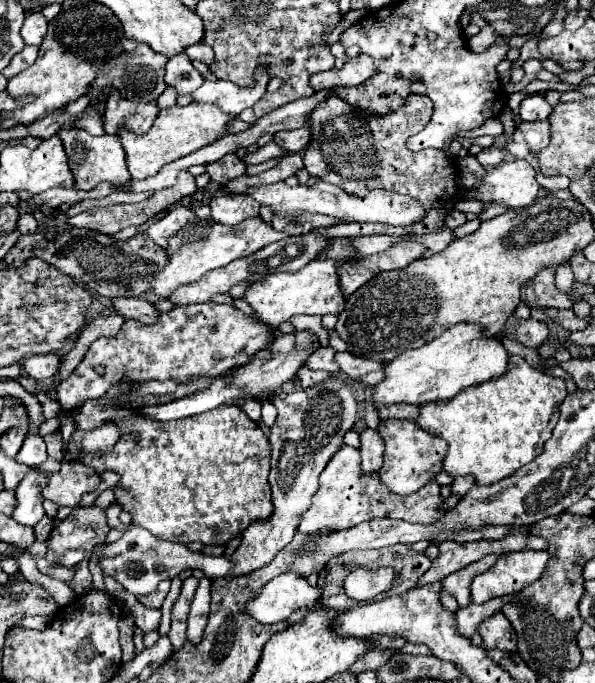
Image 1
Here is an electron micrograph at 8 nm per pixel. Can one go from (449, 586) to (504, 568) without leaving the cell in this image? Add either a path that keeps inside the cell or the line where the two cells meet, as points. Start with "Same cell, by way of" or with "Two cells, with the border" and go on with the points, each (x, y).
Two cells, with the border (472, 603), (470, 590), (472, 580), (478, 574), (492, 568), (500, 559), (500, 555)

